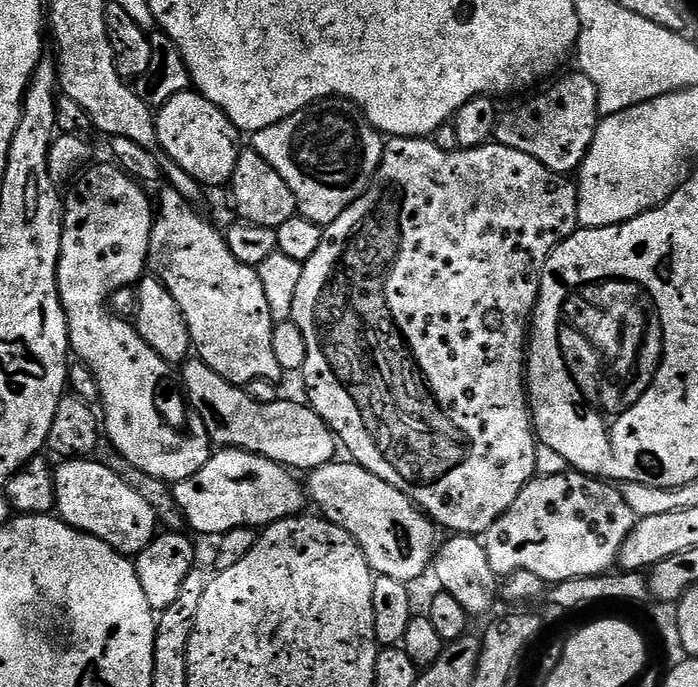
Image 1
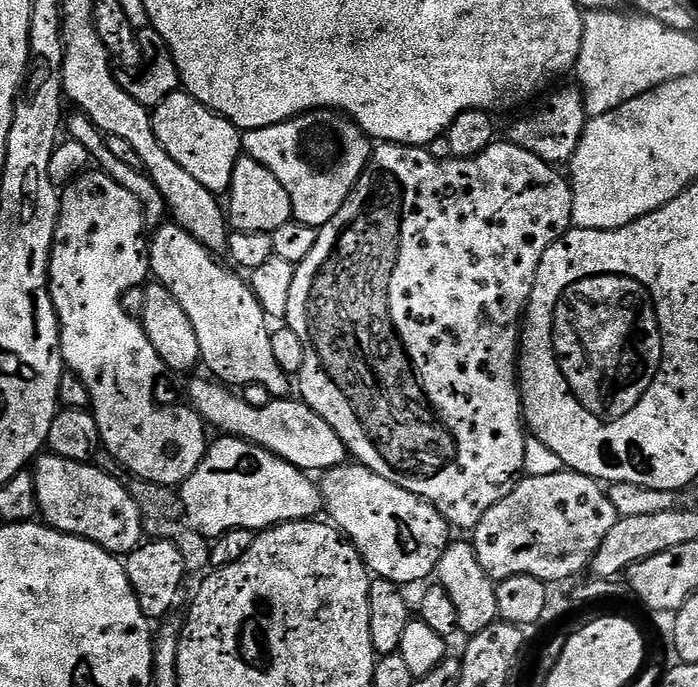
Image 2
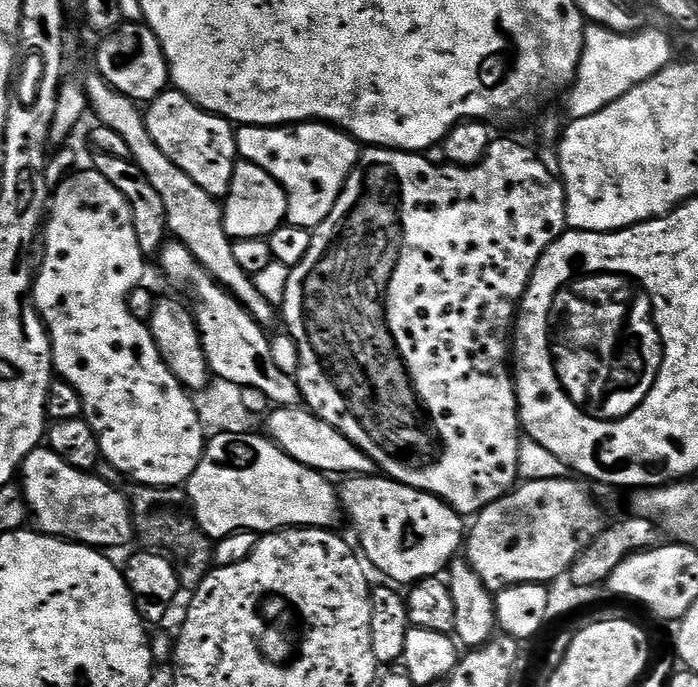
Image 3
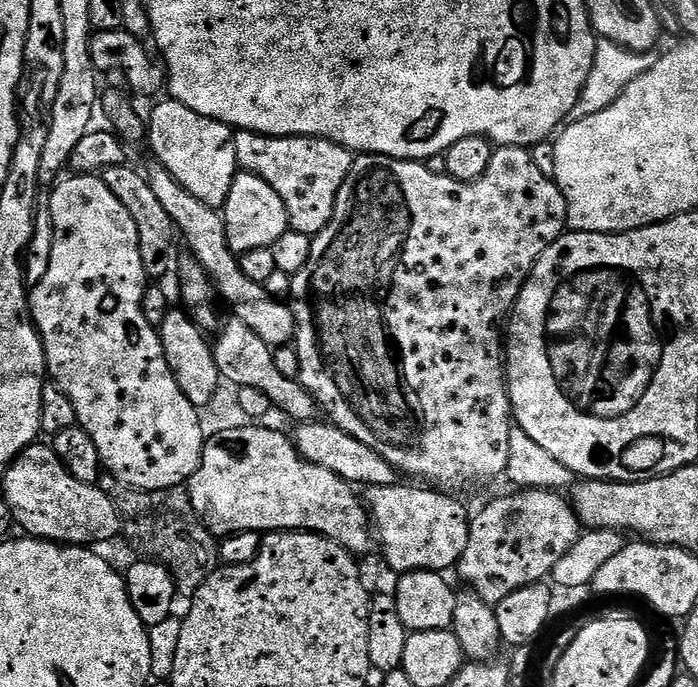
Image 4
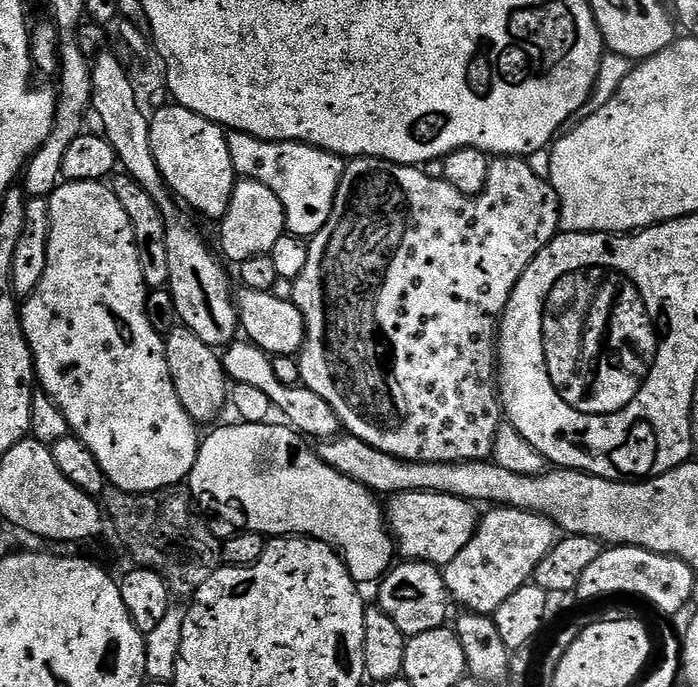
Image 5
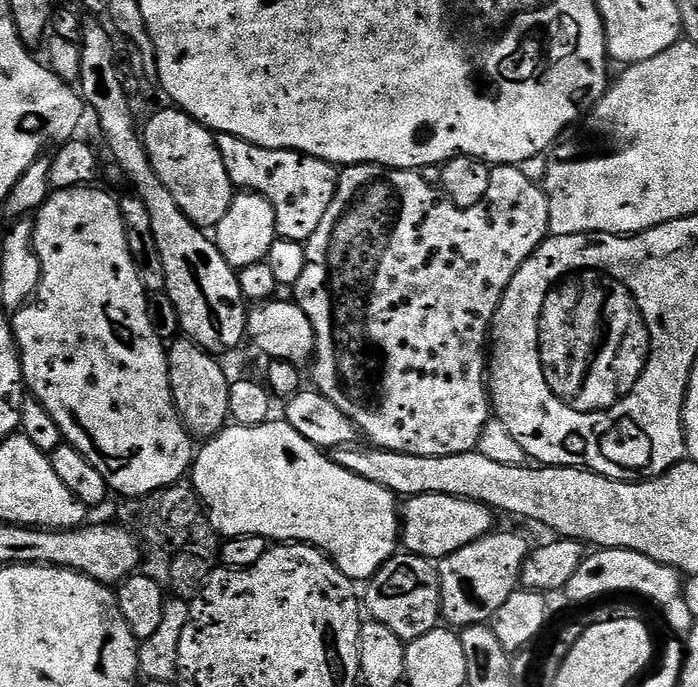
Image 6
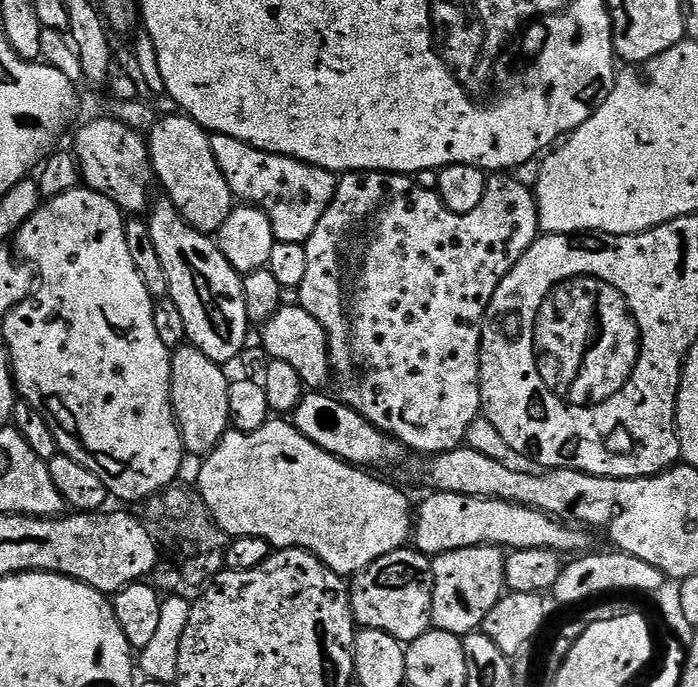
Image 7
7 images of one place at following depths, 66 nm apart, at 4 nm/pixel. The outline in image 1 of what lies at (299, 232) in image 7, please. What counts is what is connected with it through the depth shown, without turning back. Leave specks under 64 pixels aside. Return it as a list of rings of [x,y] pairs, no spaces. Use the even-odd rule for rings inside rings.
[[[339,98],[317,100],[290,118],[274,126],[266,126],[266,130],[251,133],[250,140],[251,151],[262,154],[262,158],[266,158],[266,162],[270,162],[270,166],[274,166],[278,174],[282,174],[282,182],[290,186],[297,213],[321,226],[334,223],[338,214],[342,214],[342,210],[349,208],[368,189],[368,183],[376,177],[376,171],[384,157],[386,143],[382,133],[365,118],[355,104]]]

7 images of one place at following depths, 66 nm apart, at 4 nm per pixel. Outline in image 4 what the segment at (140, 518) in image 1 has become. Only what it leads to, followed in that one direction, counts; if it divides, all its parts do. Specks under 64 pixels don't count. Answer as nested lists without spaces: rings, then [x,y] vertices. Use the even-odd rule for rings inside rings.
[[[43,442],[31,444],[27,450],[21,452],[13,460],[2,478],[4,484],[3,499],[8,501],[12,508],[12,519],[17,525],[25,528],[29,537],[37,540],[52,540],[55,544],[74,544],[77,546],[100,546],[107,540],[119,537],[122,532],[122,517],[115,500],[111,500],[100,488],[99,483],[87,484],[78,482],[66,466],[62,466],[54,450]]]

